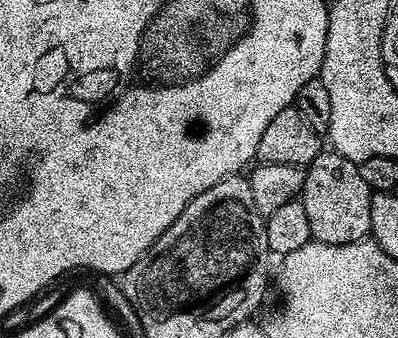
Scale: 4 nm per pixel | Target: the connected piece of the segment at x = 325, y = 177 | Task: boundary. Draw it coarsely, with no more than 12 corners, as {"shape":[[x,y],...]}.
{"shape":[[324,149],[300,196],[310,234],[348,245],[370,235],[370,186]]}

